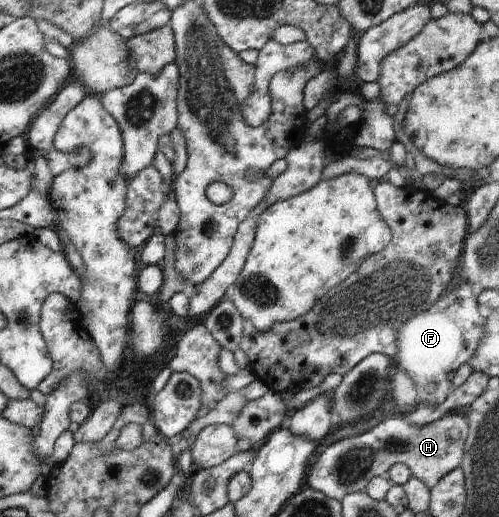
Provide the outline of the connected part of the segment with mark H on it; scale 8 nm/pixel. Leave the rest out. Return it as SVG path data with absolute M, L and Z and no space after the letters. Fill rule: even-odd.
M451 413L425 427L417 427L407 423L403 416L393 416L393 418L387 418L379 423L369 432L343 438L328 446L319 455L317 462L309 467L306 483L309 483L311 488L324 493L327 497L341 501L350 493L365 492L367 484L374 477L385 475L395 464L405 464L411 470L412 476L421 479L431 491L442 477L460 467L467 436L468 423L465 415Z

